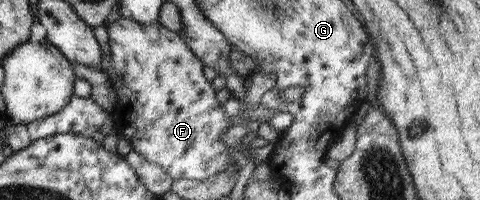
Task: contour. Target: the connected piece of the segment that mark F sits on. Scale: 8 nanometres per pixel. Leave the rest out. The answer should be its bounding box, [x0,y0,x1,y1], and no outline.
[106,17,240,182]

